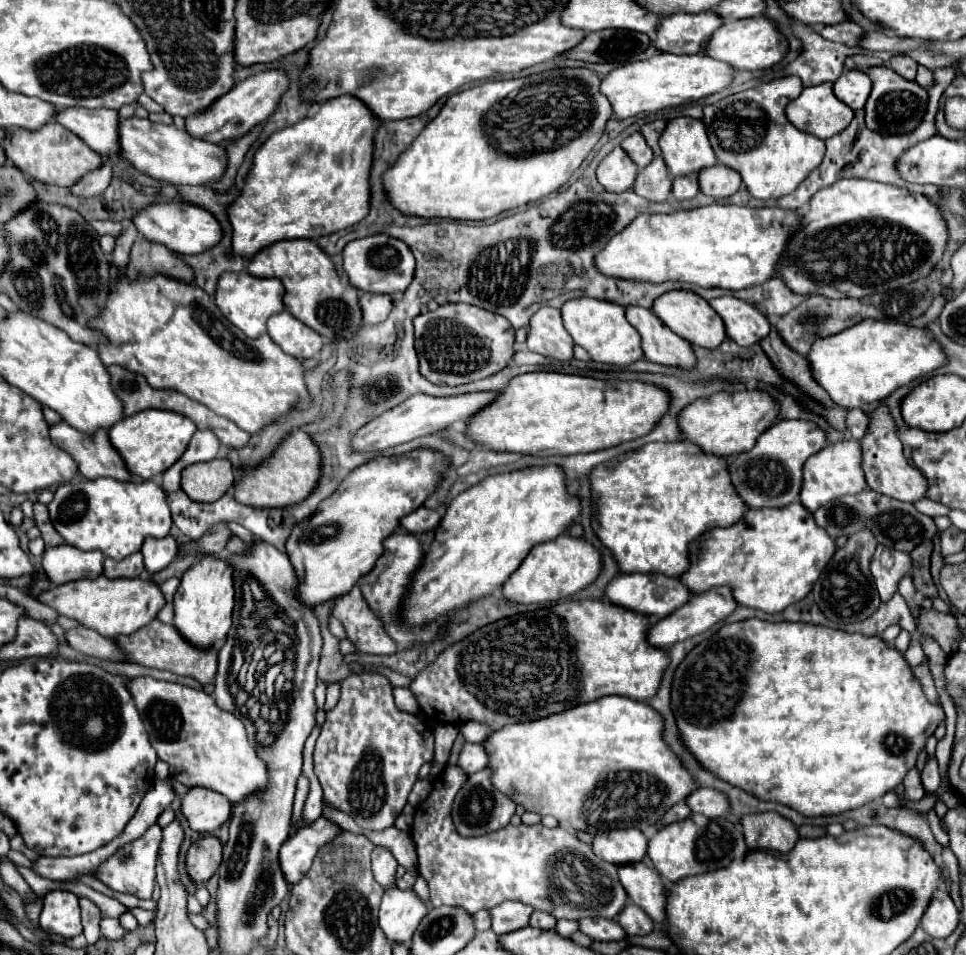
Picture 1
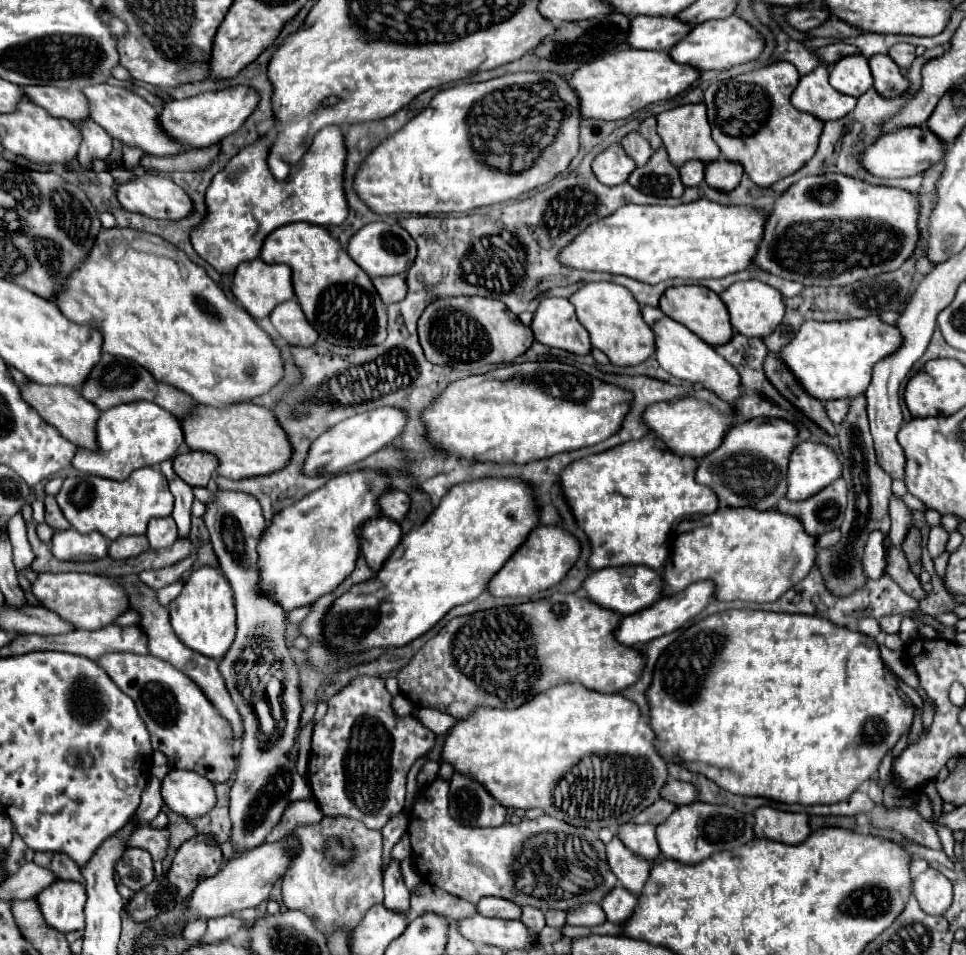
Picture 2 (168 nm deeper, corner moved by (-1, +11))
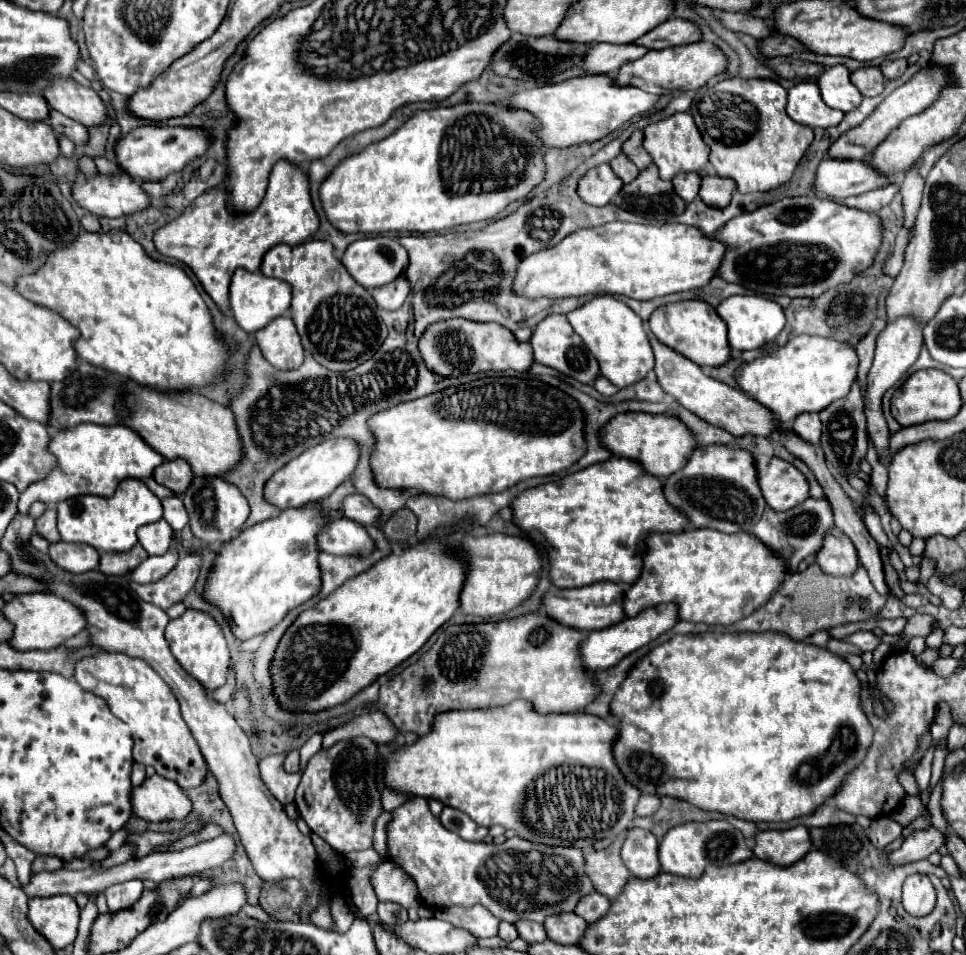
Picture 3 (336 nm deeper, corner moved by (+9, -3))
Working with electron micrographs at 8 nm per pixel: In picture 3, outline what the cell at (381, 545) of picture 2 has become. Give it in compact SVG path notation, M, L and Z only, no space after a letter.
M344 516L328 520L324 524L324 530L318 532L316 544L318 550L336 556L350 556L350 554L368 556L374 550L374 544L366 528Z

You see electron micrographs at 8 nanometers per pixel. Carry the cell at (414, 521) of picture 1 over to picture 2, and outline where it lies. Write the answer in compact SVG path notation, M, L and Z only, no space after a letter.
M390 490L384 496L380 496L378 504L380 504L380 510L384 516L388 516L396 522L402 522L410 510L410 496L400 490Z

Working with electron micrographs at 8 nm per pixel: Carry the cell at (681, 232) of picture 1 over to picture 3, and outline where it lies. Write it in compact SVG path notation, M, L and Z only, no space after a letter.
M610 222L598 228L578 230L566 236L560 244L534 252L524 258L516 268L516 280L512 284L512 292L518 296L536 300L536 298L570 298L570 296L598 296L598 294L616 294L628 296L634 300L654 300L658 296L684 292L692 288L700 288L716 276L716 268L724 256L724 244L716 238L704 236L694 226L684 224L666 224L666 226L650 226L650 224L630 224L630 222Z

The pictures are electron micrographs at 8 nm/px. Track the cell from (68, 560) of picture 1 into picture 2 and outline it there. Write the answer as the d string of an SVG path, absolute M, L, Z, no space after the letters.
M76 530L54 532L52 554L64 562L92 562L108 554L108 540L102 534L78 534Z

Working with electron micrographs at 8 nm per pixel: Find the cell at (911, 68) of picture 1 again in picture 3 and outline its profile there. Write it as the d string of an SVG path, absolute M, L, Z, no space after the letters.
M896 58L896 60L884 60L882 64L880 64L880 70L882 70L882 74L888 78L888 80L892 80L892 78L898 78L898 76L902 76L904 72L906 72L906 60L904 58Z

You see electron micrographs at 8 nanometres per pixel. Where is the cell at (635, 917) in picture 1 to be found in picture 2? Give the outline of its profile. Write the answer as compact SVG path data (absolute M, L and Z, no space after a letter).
M616 888L612 890L604 900L602 900L602 910L606 910L606 918L610 922L624 924L632 914L638 904L638 898L630 894L626 888Z

